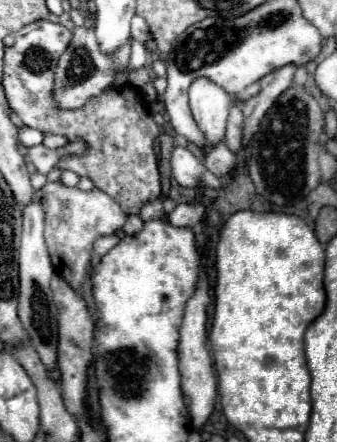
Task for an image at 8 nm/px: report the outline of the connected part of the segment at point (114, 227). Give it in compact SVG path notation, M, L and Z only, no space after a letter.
M59 181L47 183L43 189L39 189L35 193L35 197L41 199L47 209L45 239L47 239L53 267L55 267L57 275L63 277L75 291L81 291L83 281L87 277L89 263L91 263L93 243L99 237L115 235L119 229L123 229L127 215L121 209L121 205L107 193L103 193L99 189L91 189L91 191L69 189Z

